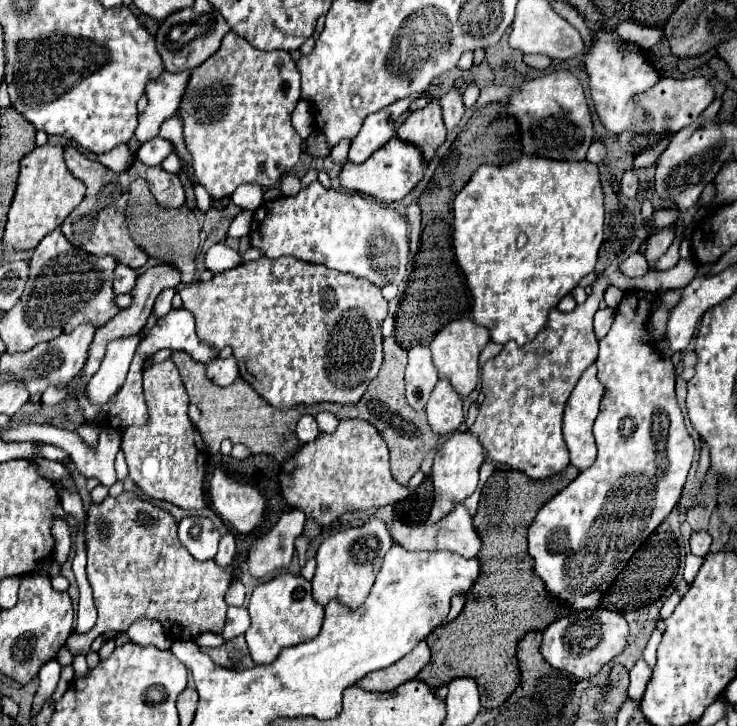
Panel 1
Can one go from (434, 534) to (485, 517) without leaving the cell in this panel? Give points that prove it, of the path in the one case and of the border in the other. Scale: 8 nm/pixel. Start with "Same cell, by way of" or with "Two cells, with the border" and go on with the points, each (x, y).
Two cells, with the border (473, 516), (473, 526), (476, 530), (476, 533), (480, 536), (481, 541), (481, 549), (480, 552), (477, 554), (477, 557)

